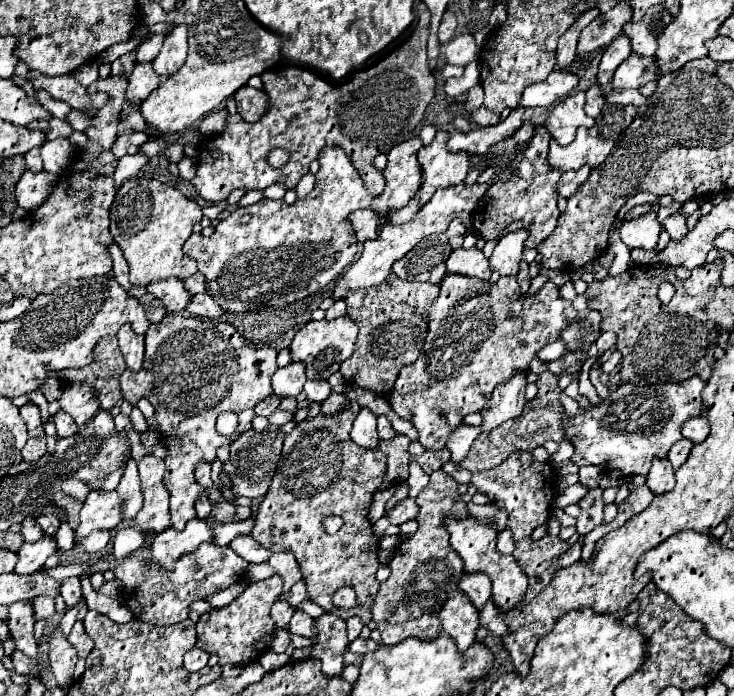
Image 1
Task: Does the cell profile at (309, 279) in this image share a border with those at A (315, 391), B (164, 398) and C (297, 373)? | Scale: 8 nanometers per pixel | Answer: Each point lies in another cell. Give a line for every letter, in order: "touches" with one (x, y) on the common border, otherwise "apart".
A: apart
B: touches (241, 334)
C: apart

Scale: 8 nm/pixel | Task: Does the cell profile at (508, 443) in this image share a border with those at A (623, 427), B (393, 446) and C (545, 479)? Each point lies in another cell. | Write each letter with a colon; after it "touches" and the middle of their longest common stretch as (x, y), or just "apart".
A: touches (562, 425)
B: apart
C: touches (502, 461)

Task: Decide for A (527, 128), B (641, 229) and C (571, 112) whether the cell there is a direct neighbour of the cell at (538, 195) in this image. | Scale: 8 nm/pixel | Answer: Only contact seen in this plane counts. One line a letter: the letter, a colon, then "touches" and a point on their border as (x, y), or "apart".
A: touches (532, 135)
B: apart
C: touches (547, 130)

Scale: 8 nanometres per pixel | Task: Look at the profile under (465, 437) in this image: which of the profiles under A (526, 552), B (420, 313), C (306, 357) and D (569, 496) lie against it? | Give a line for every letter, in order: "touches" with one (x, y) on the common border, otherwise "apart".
A: apart
B: apart
C: apart
D: apart

